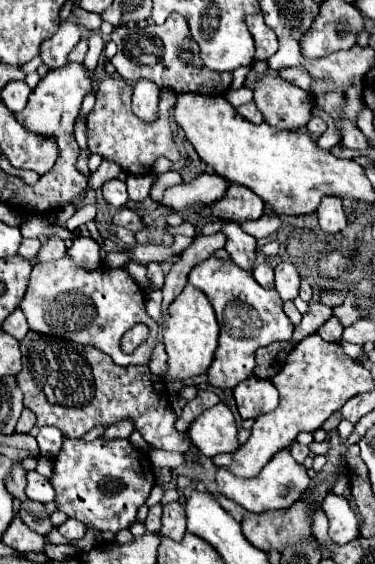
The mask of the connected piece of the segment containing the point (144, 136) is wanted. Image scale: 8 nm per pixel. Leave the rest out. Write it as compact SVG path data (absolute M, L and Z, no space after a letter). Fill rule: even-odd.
M107 77L99 83L95 93L97 101L93 111L87 115L87 147L91 153L101 155L105 161L117 163L125 173L147 175L153 171L153 163L157 157L167 157L169 161L179 159L179 149L175 147L171 129L169 129L169 113L175 105L175 93L163 89L161 91L161 107L159 119L155 123L145 123L137 119L131 111L131 85L117 77Z

